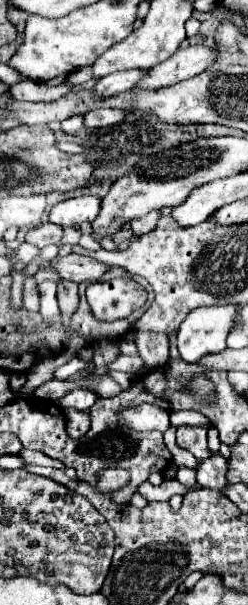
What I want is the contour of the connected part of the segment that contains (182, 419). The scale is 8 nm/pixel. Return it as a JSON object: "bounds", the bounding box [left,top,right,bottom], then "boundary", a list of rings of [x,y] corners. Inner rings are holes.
{"bounds":[170,411,210,429],"boundary":[[[176,411],[176,413],[170,413],[170,421],[174,427],[180,427],[180,425],[198,425],[198,427],[206,427],[210,429],[210,421],[202,415],[202,413],[196,413],[196,411]]]}

